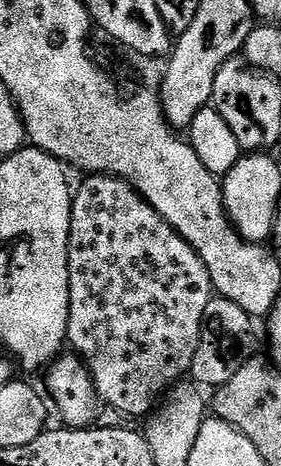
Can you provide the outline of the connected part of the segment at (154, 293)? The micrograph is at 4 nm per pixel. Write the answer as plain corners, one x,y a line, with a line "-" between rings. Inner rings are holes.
92,174
83,177
82,187
77,187
73,195
72,220
70,221
70,239
68,240
68,272
70,273
70,315
68,316
68,332
66,333
73,353
79,355
86,367
92,372
94,386
98,389
98,397
107,402
114,410
122,414
131,414
141,419
149,415
157,407
166,391
176,382
183,381
189,375
190,365
196,356
196,348
200,344
200,332
204,320
204,308
208,308
212,297
210,273
204,260
187,242
122,178
114,178
111,174

